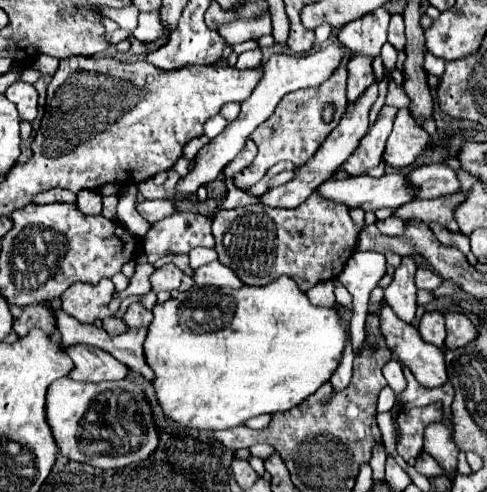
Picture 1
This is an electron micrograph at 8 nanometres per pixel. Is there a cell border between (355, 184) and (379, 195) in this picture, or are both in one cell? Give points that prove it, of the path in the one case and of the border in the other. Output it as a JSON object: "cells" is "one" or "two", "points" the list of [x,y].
{"cells":"one","points":[[375,194]]}

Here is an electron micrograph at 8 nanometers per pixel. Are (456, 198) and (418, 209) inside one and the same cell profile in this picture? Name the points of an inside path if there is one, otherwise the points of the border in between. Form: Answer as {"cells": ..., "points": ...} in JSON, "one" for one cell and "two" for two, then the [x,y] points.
{"cells":"one","points":[[437,204]]}

